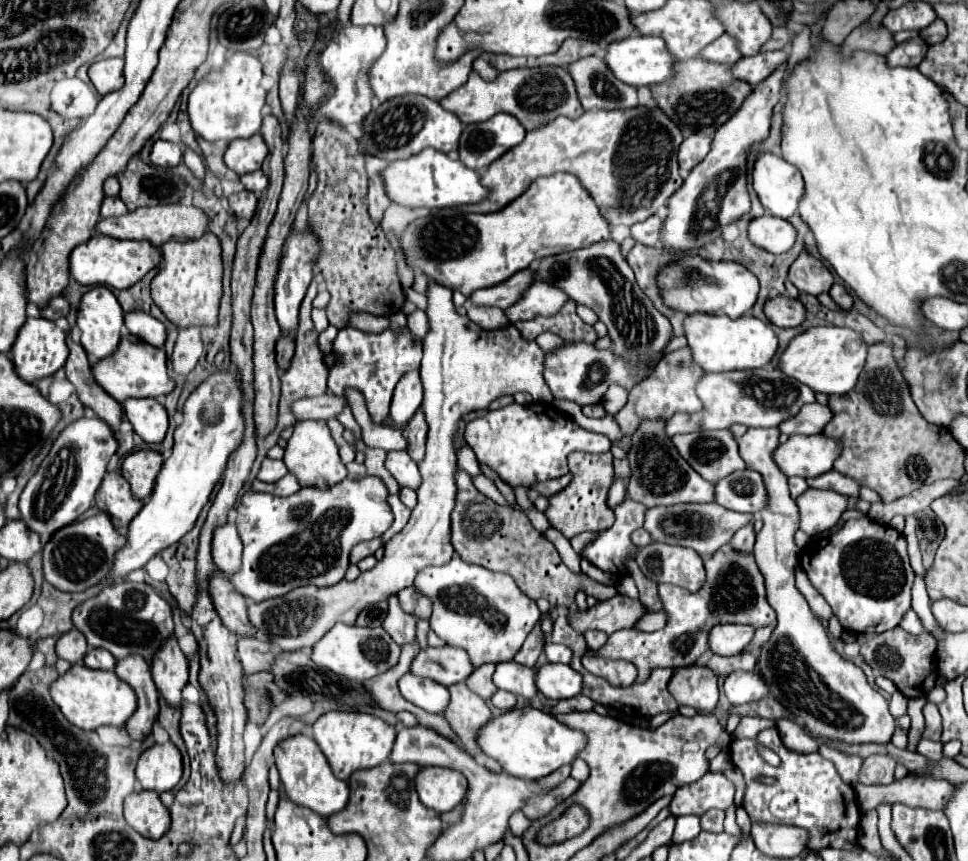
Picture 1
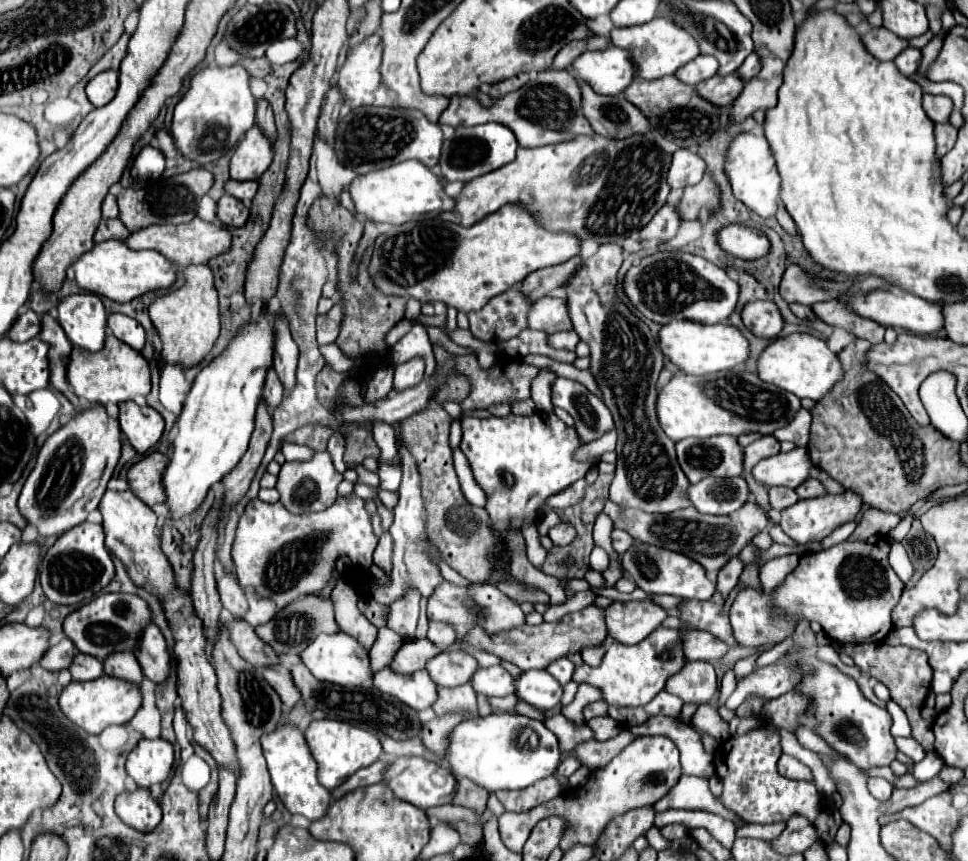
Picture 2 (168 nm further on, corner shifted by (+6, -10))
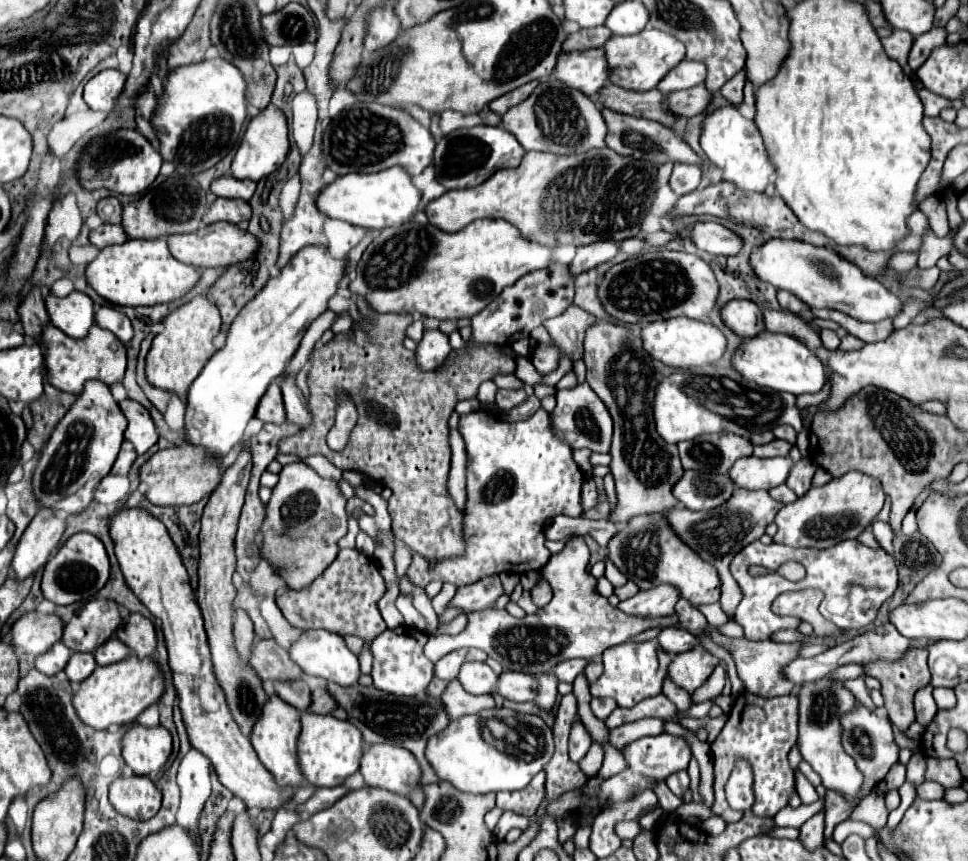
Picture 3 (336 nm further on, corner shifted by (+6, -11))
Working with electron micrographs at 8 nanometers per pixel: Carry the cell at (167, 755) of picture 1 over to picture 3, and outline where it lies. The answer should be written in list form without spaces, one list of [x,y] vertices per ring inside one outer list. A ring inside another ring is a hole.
[[[135,724],[131,726],[125,736],[123,736],[123,758],[125,758],[125,764],[139,776],[147,776],[149,772],[153,770],[161,770],[171,754],[171,734],[167,728],[163,728],[161,724],[159,726],[153,726],[153,728],[147,728],[143,724]]]

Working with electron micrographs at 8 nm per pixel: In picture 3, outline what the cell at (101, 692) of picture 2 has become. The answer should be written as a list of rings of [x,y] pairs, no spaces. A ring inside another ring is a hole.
[[[129,654],[127,662],[115,662],[113,666],[97,666],[93,674],[81,682],[81,688],[73,696],[73,706],[79,718],[97,728],[105,730],[111,724],[129,724],[165,692],[165,676],[161,666],[153,658],[137,658]]]

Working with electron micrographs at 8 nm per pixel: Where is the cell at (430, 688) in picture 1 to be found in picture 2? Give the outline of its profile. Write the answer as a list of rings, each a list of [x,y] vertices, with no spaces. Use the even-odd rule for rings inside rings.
[[[381,669],[375,673],[373,683],[381,693],[391,695],[417,711],[433,707],[437,701],[437,685],[431,681],[425,669],[413,675],[395,675],[389,669]]]

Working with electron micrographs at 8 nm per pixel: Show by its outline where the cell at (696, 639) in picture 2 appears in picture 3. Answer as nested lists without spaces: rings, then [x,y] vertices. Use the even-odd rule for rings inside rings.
[[[663,628],[657,636],[657,642],[661,648],[665,648],[669,654],[681,654],[685,650],[691,650],[697,644],[697,638],[681,628]]]

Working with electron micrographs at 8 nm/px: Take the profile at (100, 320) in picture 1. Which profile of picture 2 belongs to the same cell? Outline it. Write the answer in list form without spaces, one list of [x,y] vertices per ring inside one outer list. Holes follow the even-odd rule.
[[[75,293],[65,297],[57,307],[57,319],[75,347],[89,353],[105,347],[107,311],[99,295]]]

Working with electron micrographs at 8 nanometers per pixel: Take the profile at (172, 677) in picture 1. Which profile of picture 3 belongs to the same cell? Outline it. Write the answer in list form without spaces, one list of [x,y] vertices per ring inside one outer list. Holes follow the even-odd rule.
[[[129,614],[121,622],[121,630],[117,630],[117,638],[129,646],[139,658],[147,658],[155,654],[155,628],[149,618],[141,614]]]

